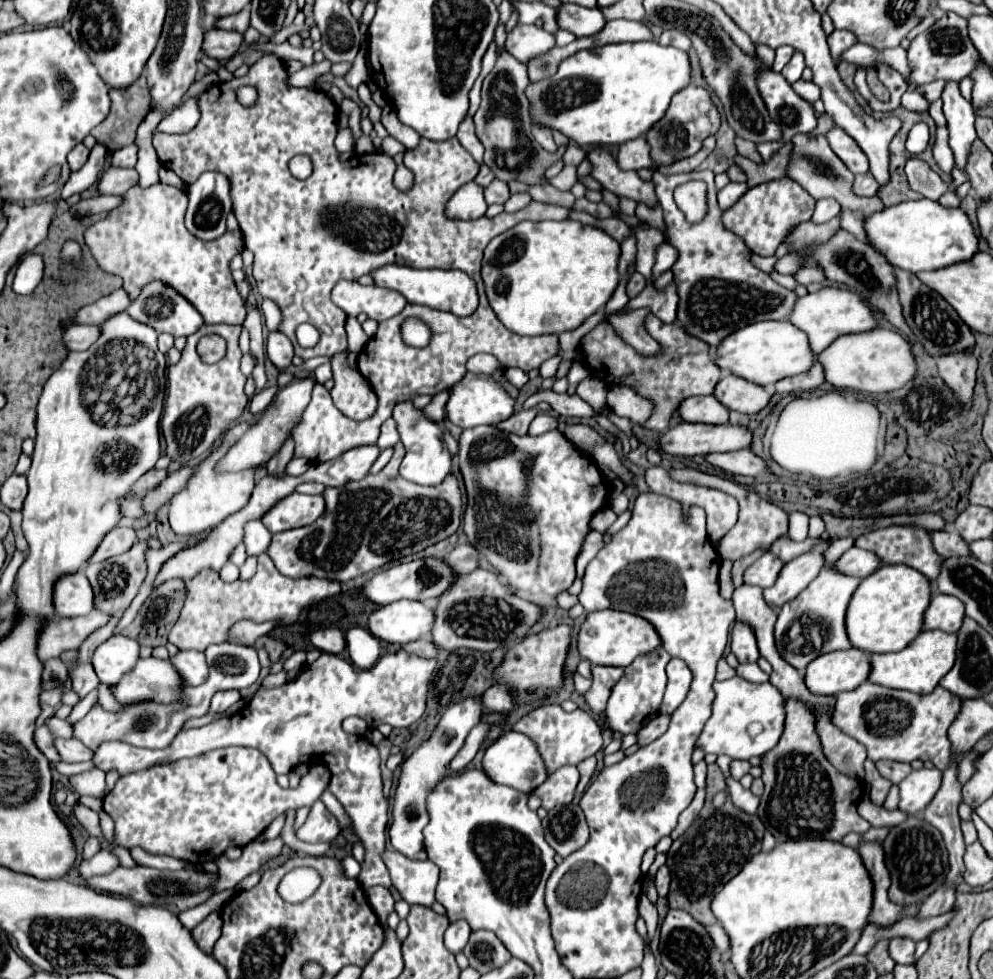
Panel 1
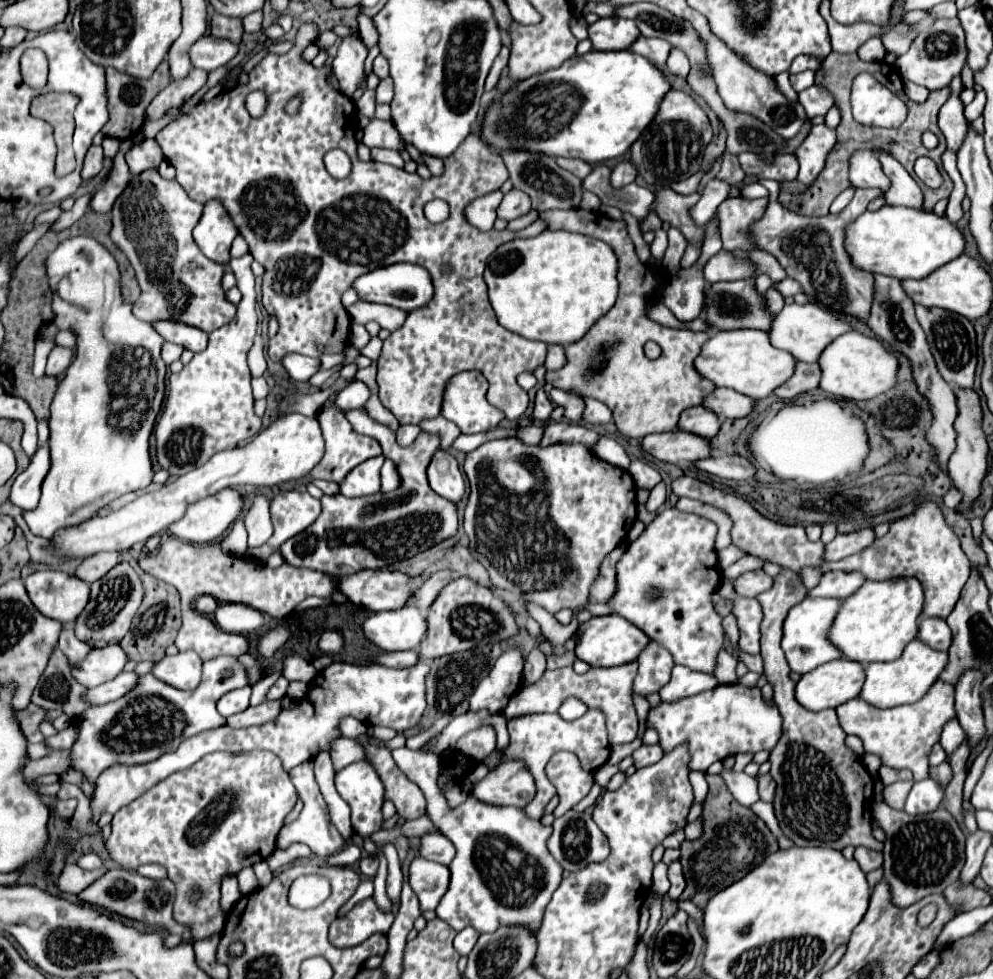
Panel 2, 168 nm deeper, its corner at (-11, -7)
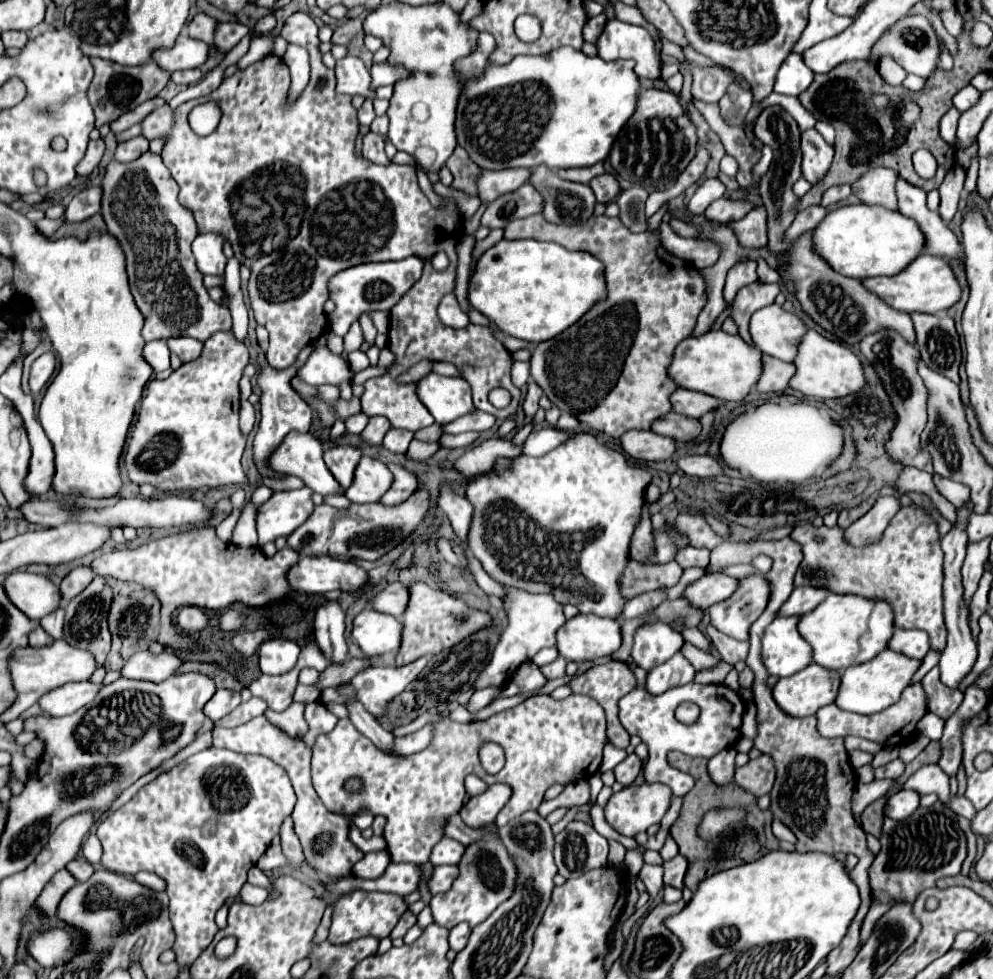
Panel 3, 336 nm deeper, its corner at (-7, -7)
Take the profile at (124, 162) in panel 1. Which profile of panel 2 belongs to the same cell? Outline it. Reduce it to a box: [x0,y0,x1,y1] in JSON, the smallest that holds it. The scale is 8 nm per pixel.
[126,139,164,175]

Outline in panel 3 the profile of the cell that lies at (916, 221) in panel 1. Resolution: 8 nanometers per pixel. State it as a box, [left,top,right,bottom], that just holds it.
[812,205,924,277]

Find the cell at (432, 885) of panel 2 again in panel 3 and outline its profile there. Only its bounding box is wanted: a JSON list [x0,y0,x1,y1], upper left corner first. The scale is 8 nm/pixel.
[428,865,460,895]

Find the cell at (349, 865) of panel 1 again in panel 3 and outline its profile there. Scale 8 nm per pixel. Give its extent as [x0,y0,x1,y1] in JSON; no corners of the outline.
[354,851,390,879]

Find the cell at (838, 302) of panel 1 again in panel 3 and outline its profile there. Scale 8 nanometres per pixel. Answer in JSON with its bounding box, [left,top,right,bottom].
[748,303,806,363]

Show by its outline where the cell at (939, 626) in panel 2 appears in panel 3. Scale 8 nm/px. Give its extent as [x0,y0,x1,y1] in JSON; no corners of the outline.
[888,629,928,659]

